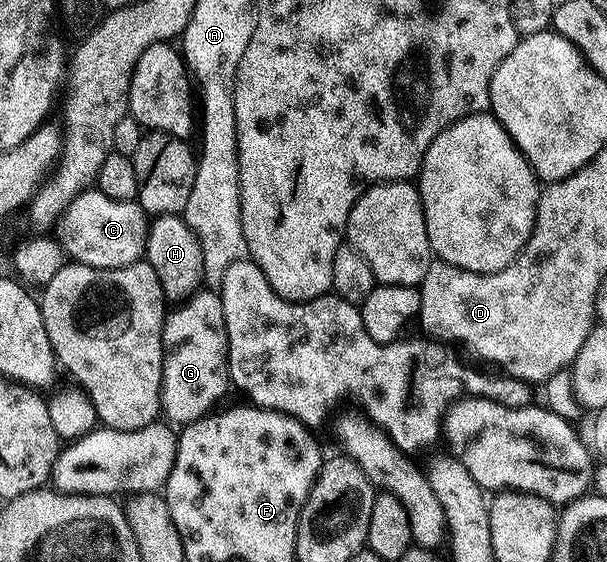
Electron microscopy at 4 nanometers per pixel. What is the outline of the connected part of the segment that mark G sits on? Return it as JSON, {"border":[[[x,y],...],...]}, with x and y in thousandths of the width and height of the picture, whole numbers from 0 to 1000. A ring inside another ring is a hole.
{"border":[[[326,514],[320,518],[305,536],[295,537],[293,546],[278,555],[273,564],[273,577],[267,587],[267,607],[275,619],[285,621],[293,617],[288,625],[282,623],[270,641],[267,655],[267,699],[270,705],[270,731],[277,740],[280,737],[278,751],[287,756],[305,756],[308,753],[320,753],[326,746],[334,746],[338,738],[348,737],[361,722],[359,715],[372,703],[372,694],[381,694],[382,683],[379,680],[379,644],[376,642],[376,593],[369,578],[369,550],[366,548],[366,528],[357,516],[353,514]]]}

